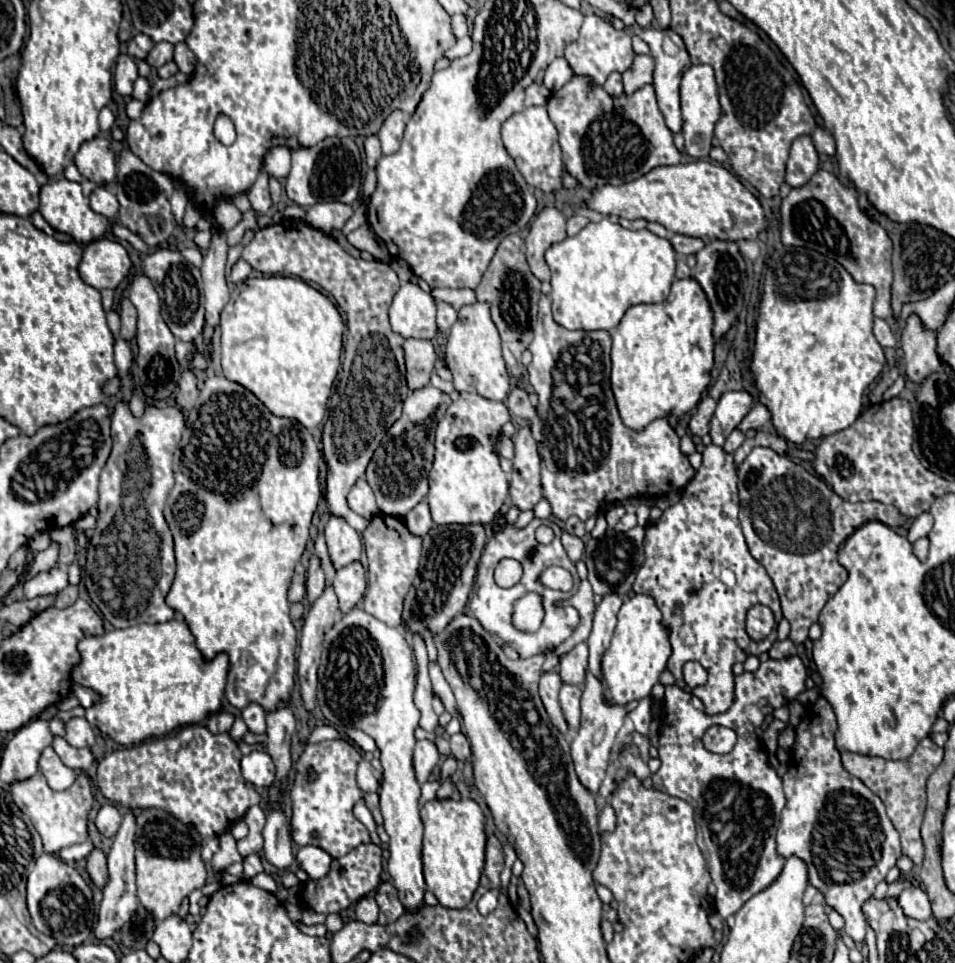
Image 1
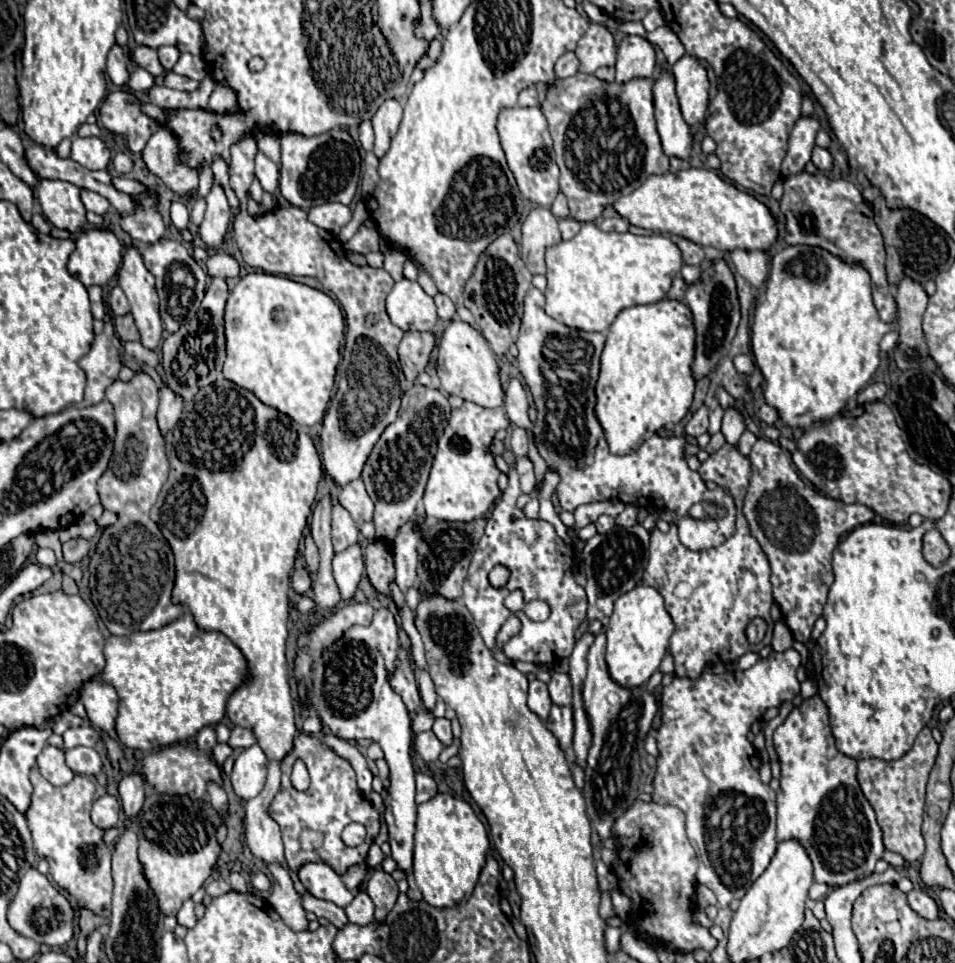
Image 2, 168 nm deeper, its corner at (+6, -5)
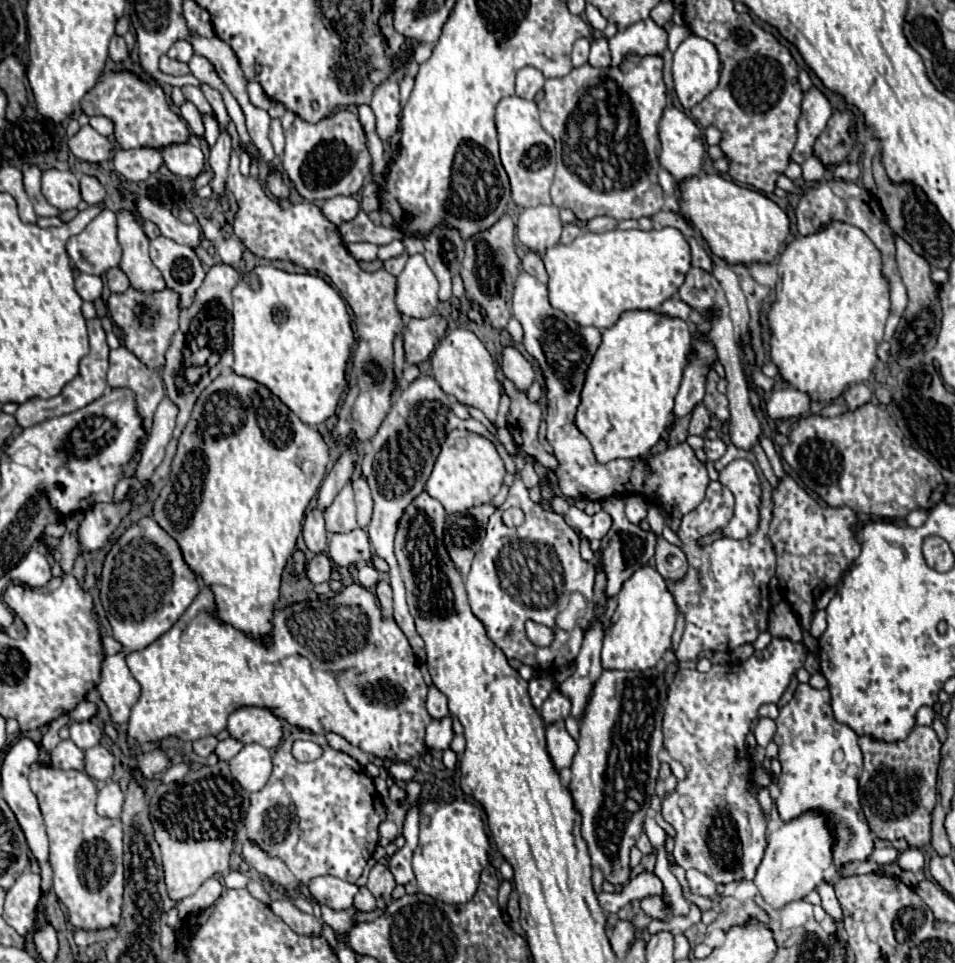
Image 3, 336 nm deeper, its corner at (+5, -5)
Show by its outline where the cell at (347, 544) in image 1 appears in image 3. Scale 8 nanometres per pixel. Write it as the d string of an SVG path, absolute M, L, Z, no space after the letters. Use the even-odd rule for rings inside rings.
M346 484L344 490L334 498L332 506L324 512L324 518L328 532L352 532L354 528L358 528L354 492L350 484Z

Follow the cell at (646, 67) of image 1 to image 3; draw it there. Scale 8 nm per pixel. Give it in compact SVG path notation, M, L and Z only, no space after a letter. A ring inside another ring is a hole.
M650 18L640 20L638 24L632 24L624 32L618 32L608 40L610 52L612 52L612 66L622 64L626 56L658 56L662 54L668 44L666 44L666 30L654 24Z

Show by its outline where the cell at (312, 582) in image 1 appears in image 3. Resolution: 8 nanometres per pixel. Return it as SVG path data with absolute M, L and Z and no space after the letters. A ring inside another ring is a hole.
M312 510L312 512L306 514L302 534L304 534L306 548L308 548L312 554L322 554L322 552L326 552L328 532L326 532L326 528L324 528L324 516L322 516L318 510Z

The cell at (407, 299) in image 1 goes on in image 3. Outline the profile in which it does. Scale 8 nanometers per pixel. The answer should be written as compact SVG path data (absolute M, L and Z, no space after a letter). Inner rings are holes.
M422 254L410 256L398 276L396 308L404 318L426 318L438 306L438 280Z

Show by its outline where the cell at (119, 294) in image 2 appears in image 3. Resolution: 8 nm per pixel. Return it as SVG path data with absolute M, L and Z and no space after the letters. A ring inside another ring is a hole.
M116 266L116 268L110 268L106 276L108 276L108 288L110 288L110 292L114 292L114 294L122 294L122 292L126 292L126 288L130 286L126 274L124 274L118 266Z

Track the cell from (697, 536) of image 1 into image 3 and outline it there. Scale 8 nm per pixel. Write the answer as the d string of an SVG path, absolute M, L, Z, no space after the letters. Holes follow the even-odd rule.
M728 444L726 454L714 462L718 472L724 470L732 460L744 458L754 464L760 484L762 484L762 504L760 504L760 524L758 532L744 540L716 540L712 546L698 546L696 540L720 530L730 522L732 506L730 506L730 490L722 484L708 484L704 500L688 514L684 514L680 530L676 532L682 542L682 552L688 558L688 566L698 572L698 580L676 580L668 584L668 592L674 596L678 612L684 614L684 634L682 642L676 650L676 658L680 662L696 660L700 652L732 652L742 644L752 644L760 632L768 630L768 614L770 614L770 596L768 584L776 570L776 554L772 542L768 538L768 524L772 520L772 488L768 484L754 454L750 450L738 450L734 444Z

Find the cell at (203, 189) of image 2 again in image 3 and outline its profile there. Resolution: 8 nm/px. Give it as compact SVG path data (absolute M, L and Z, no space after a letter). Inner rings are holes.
M184 102L180 108L180 116L186 120L186 124L190 126L190 130L198 136L198 140L204 140L204 122L202 122L202 114L194 108L194 104Z

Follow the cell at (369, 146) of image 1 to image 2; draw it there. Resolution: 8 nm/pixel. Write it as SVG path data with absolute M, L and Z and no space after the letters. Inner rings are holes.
M363 120L359 124L359 140L363 144L363 148L369 152L373 148L373 128L371 128L371 120Z

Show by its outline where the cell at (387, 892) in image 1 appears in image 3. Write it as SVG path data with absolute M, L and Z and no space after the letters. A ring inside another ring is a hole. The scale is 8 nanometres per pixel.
M376 864L376 866L370 870L366 888L368 888L368 890L372 892L372 896L376 898L380 910L384 910L384 908L392 902L392 890L394 890L394 886L396 886L394 876L392 876L392 872L390 872L384 864Z

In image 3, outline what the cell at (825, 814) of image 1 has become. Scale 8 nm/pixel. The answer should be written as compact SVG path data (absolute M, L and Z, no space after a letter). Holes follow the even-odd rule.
M800 684L794 692L794 698L780 710L776 718L776 734L774 742L778 744L778 760L782 764L782 774L778 778L780 796L776 800L778 814L782 822L790 822L810 810L818 810L826 816L830 834L834 838L832 844L832 860L836 868L842 868L848 862L864 862L870 858L874 850L874 836L866 824L866 816L860 808L858 796L858 776L862 774L862 752L858 748L858 736L846 724L834 720L830 708L830 692L828 690L814 690L810 684Z

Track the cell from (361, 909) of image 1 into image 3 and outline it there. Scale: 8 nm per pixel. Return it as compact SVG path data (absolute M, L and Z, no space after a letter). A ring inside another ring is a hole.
M362 886L358 890L358 894L354 896L354 908L358 912L372 912L372 910L376 910L376 900L374 900L374 896L370 894L370 890L366 886Z

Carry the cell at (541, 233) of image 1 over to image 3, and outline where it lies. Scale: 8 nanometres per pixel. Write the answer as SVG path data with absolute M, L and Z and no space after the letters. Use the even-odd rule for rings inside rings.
M536 206L522 210L518 224L518 240L530 248L530 252L544 256L550 242L560 242L562 222L556 206Z

